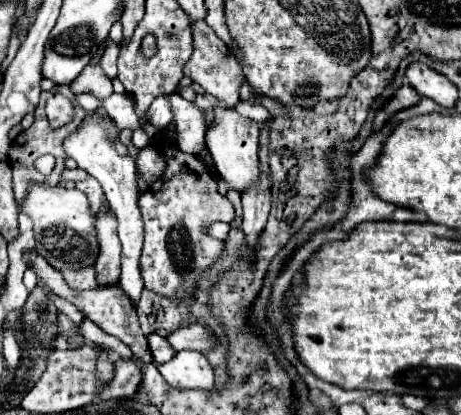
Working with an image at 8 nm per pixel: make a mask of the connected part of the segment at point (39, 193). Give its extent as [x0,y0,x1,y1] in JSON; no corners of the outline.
[23,184,99,270]

